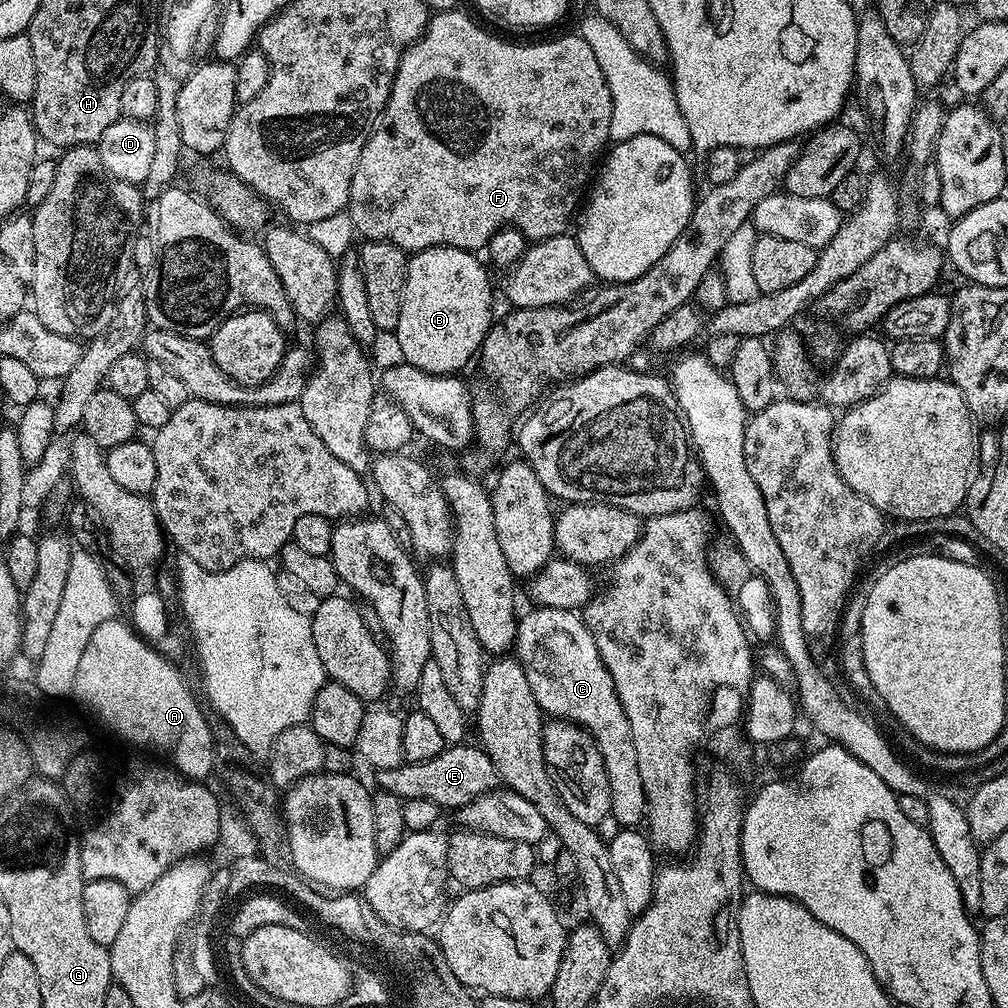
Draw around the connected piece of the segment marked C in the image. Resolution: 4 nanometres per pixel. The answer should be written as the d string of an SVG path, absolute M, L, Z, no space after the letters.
M539 606L531 610L533 612L525 616L523 613L516 622L515 659L520 661L541 712L557 720L568 720L595 738L610 782L610 814L621 829L635 829L645 819L648 799L642 786L642 774L638 774L634 734L630 734L630 722L622 710L622 702L618 702L610 670L606 670L579 611Z

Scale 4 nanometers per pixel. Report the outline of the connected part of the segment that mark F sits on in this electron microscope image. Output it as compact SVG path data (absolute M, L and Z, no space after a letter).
M460 11L435 13L424 27L422 35L402 54L400 65L394 74L390 98L373 124L366 146L362 146L358 166L354 166L354 178L350 182L350 198L346 211L350 214L357 233L364 236L365 241L390 242L401 248L405 254L415 254L427 248L441 246L461 248L467 252L480 250L499 228L522 230L529 242L565 235L577 215L578 205L589 187L590 177L602 153L610 144L610 86L606 82L606 74L602 74L602 66L598 66L598 58L594 58L594 50L586 46L579 34L560 36L557 40L544 40L541 44L511 44L510 41L479 28L466 13Z

